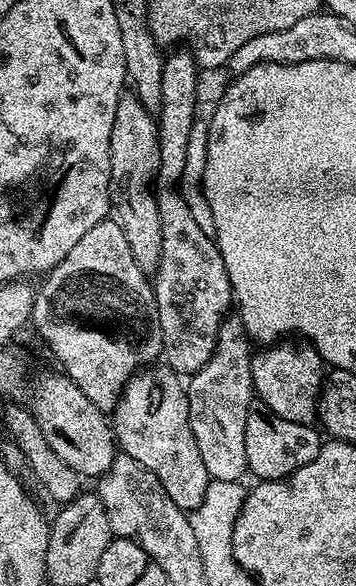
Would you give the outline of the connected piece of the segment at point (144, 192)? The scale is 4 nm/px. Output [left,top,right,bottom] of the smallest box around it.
[110,95,162,274]

